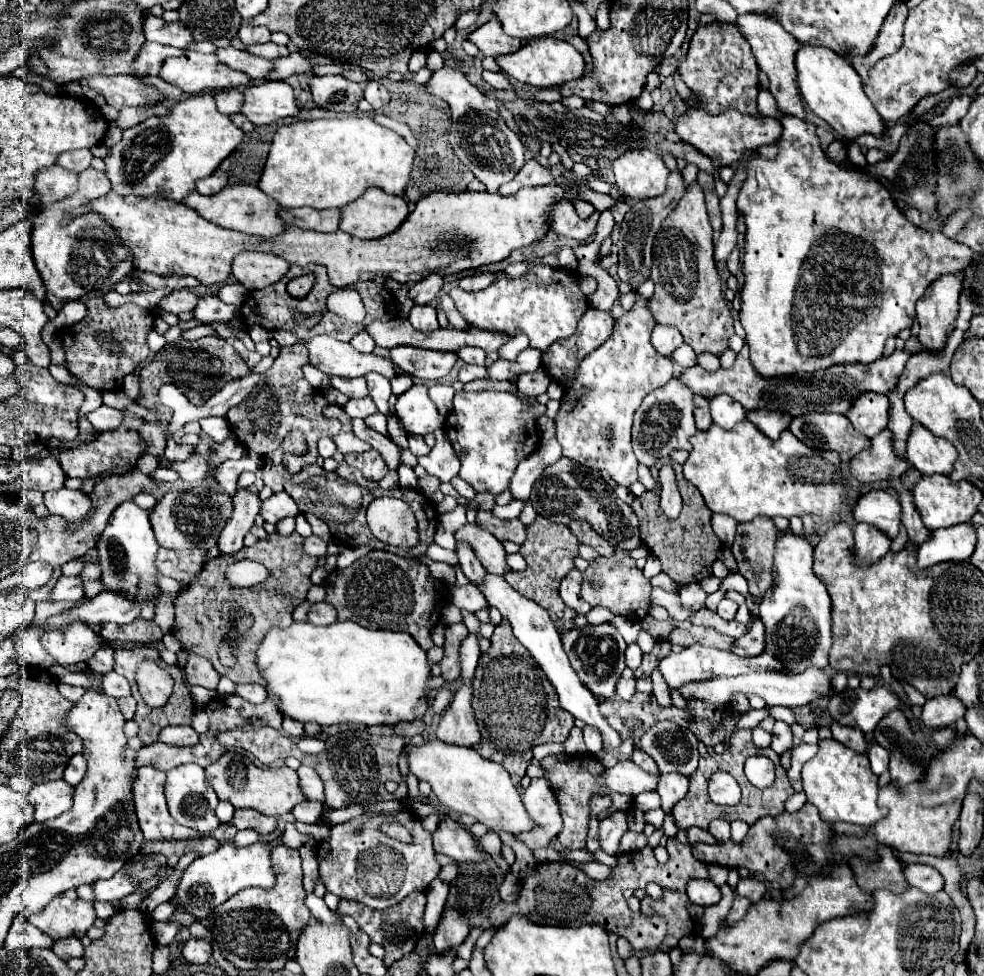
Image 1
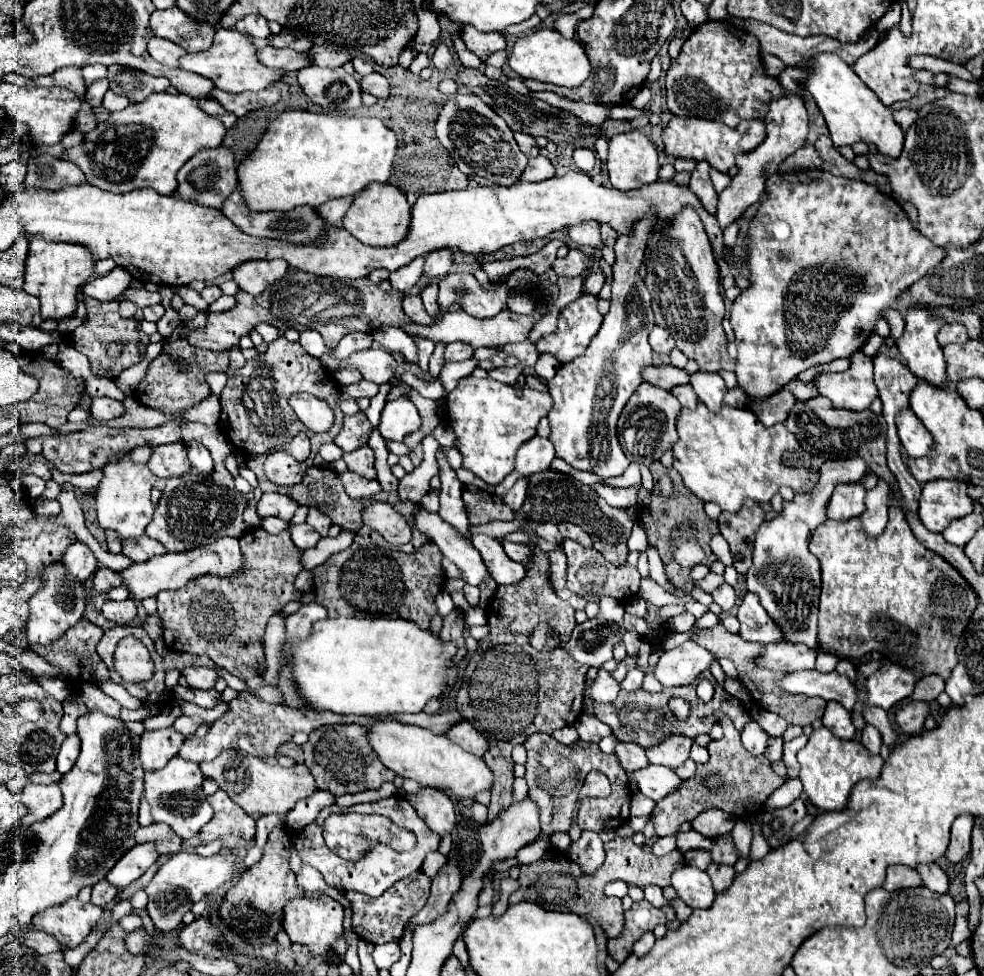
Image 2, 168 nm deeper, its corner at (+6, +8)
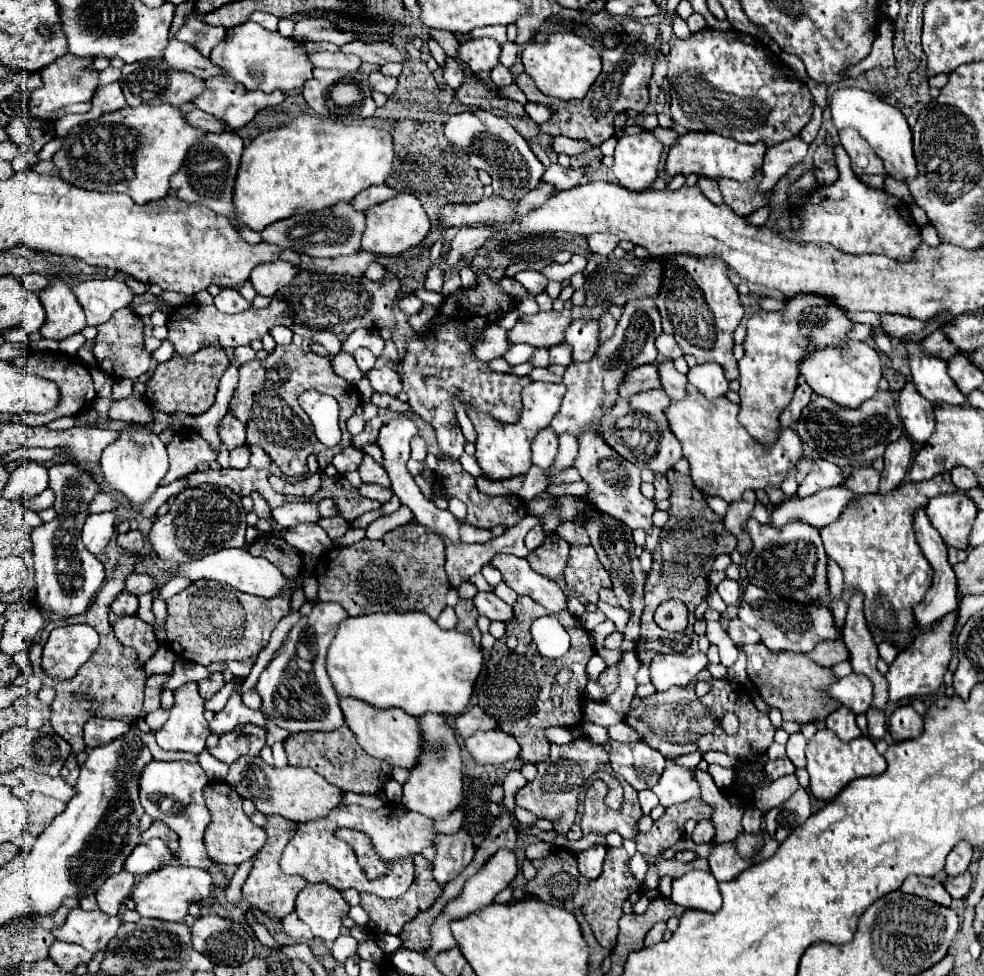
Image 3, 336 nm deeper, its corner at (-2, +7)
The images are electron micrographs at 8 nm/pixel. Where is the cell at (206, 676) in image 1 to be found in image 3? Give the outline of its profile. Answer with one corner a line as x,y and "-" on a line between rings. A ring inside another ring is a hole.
211,674
209,678
199,682
199,694
201,698
211,698
213,694
217,694
223,688
223,676
221,674

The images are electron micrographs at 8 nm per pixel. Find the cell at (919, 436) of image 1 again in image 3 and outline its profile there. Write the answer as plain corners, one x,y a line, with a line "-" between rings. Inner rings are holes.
911,380
901,390
897,408
907,436
915,444
925,444
935,432
933,408
927,400
923,400
923,396
919,396
919,392
915,392
915,384
911,384

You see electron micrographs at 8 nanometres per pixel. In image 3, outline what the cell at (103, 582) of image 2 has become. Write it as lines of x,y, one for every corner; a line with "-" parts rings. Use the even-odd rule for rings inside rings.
133,572
131,576
127,576
123,592
139,596
139,594
151,592
153,588
155,588
155,582
153,582
153,578
151,578
151,576
147,576
147,574
137,574
137,572

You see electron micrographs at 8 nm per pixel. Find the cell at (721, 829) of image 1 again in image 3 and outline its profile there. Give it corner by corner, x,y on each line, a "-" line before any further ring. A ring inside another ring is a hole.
701,820
697,824
697,828
695,828
695,832
693,832
691,838
701,844
701,842
711,842
713,836
715,836
715,824
711,820

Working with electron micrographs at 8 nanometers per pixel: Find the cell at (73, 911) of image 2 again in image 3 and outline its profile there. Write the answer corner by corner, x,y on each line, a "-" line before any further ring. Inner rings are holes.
73,908
61,928
53,930
57,940
73,942
83,946
89,952
105,948
109,940
117,934
121,920
117,916
109,916
101,910
87,912
83,908

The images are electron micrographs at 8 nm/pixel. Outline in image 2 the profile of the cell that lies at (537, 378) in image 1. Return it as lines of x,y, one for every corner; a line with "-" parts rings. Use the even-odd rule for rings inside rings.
529,341
515,343
515,345
505,345
503,349
509,349
509,353
515,355
521,361
521,365
525,365
525,367
533,367
537,363
537,359
539,359
537,347
533,343
529,343

